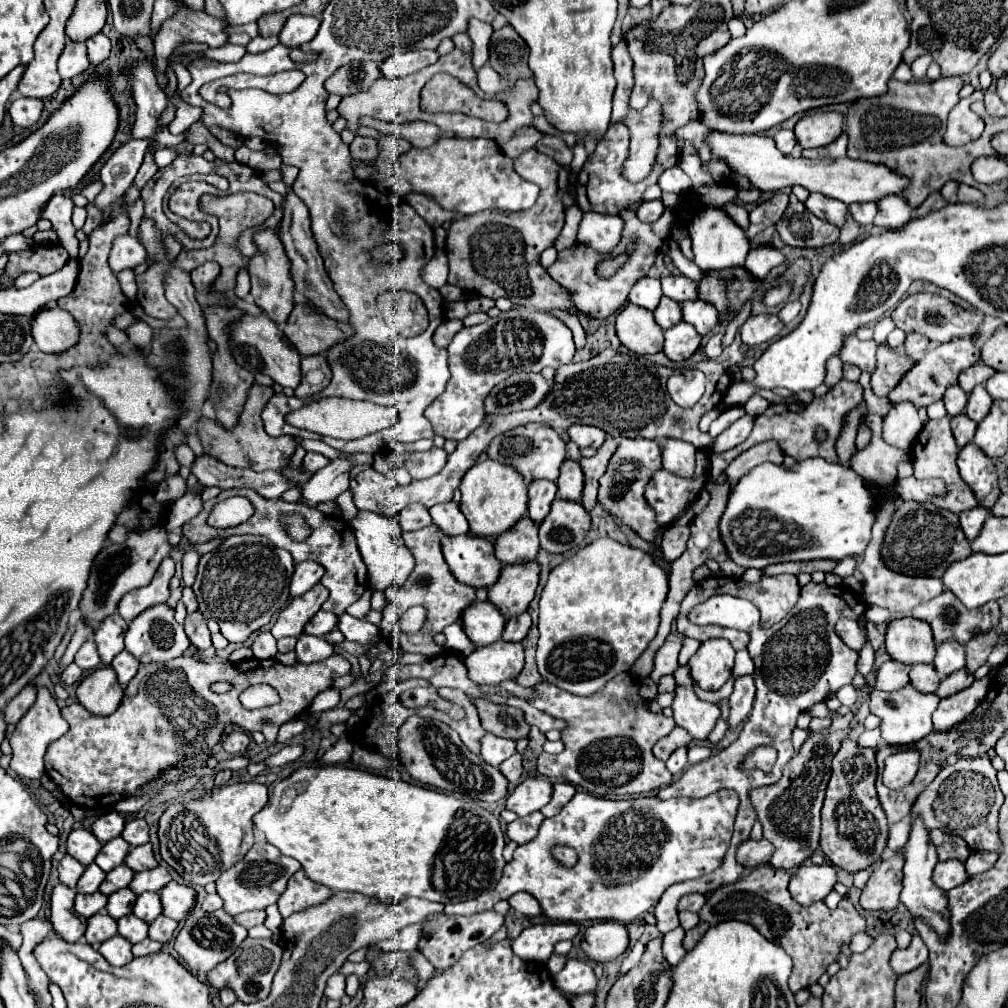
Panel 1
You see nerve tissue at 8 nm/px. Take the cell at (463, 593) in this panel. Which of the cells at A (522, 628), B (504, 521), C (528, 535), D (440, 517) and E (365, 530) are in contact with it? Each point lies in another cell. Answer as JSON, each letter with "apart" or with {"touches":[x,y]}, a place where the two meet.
{"A":"apart","B":"apart","C":"apart","D":{"touches":[438,528]},"E":{"touches":[412,567]}}

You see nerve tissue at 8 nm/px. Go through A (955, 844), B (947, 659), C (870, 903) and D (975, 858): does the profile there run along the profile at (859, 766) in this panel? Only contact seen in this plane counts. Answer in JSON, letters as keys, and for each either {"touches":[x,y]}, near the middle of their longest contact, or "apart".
{"A":"apart","B":"apart","C":{"touches":[881,858]},"D":"apart"}

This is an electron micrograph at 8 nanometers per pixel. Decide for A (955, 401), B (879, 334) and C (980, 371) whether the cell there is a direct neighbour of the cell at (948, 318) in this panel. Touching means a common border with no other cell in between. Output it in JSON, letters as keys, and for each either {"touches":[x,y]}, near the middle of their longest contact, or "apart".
{"A":"apart","B":{"touches":[893,320]},"C":"apart"}

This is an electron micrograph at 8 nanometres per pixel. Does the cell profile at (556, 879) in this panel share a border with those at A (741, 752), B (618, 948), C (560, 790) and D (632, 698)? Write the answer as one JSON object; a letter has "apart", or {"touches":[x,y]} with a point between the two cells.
{"A":{"touches":[702,875]},"B":{"touches":[609,920]},"C":{"touches":[563,806]},"D":{"touches":[594,795]}}

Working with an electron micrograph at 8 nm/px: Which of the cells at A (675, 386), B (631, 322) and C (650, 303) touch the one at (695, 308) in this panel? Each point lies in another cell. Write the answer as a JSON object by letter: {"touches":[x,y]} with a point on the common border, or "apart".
{"A":"apart","B":"apart","C":"apart"}

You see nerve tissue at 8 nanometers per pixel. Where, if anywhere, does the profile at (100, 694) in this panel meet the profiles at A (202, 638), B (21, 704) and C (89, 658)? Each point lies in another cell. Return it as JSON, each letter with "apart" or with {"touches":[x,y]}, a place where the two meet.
{"A":"apart","B":"apart","C":{"touches":[92,670]}}

